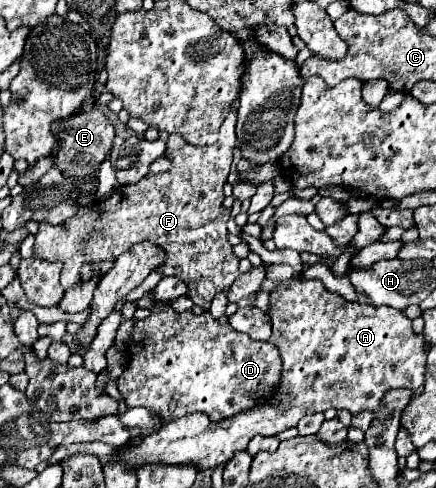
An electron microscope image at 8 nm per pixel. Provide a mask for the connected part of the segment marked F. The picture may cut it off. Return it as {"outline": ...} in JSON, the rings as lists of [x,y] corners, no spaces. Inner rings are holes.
{"outline":[[[237,101],[231,105],[231,111],[223,121],[217,149],[183,149],[181,137],[173,133],[169,135],[165,149],[165,157],[171,161],[169,171],[145,177],[135,185],[115,189],[109,199],[81,207],[63,225],[39,221],[33,257],[59,261],[63,265],[61,287],[69,289],[83,283],[83,265],[93,267],[91,281],[99,283],[99,263],[115,261],[135,243],[151,241],[165,251],[165,263],[155,271],[185,281],[189,287],[189,299],[207,311],[215,293],[229,289],[239,275],[239,257],[227,241],[225,223],[229,221],[229,211],[223,207],[223,187],[231,169],[233,149],[237,145],[236,116]]]}

